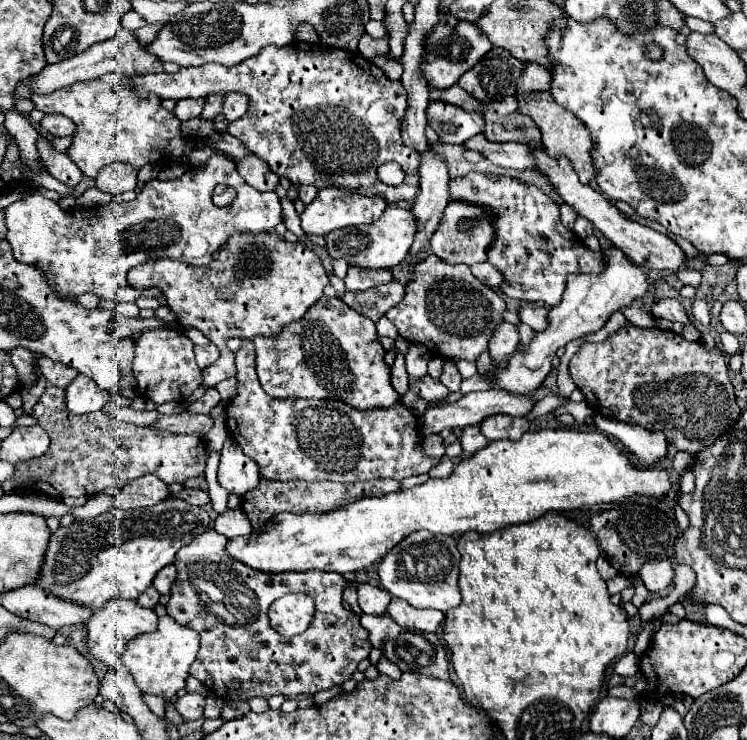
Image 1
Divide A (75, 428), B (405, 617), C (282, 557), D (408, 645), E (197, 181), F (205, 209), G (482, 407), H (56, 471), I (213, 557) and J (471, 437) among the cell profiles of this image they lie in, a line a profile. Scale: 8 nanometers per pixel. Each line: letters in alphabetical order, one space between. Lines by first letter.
A H
B
C
D
E F
G
I
J

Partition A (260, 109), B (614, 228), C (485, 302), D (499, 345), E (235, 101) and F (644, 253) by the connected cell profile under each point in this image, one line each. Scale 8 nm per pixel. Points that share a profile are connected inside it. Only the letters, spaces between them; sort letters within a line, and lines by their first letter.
A
B F
C
D
E

